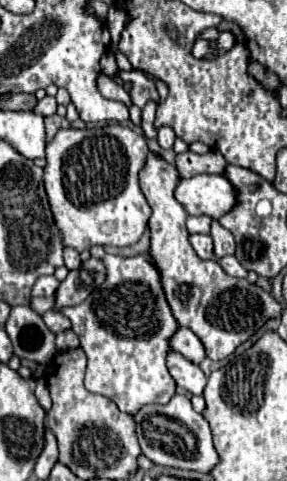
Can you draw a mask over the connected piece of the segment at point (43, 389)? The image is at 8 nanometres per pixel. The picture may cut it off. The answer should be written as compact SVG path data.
M38 381L36 383L36 391L34 391L38 403L48 411L52 407L52 399L50 399L50 393L48 393L48 387L46 387L46 381Z

